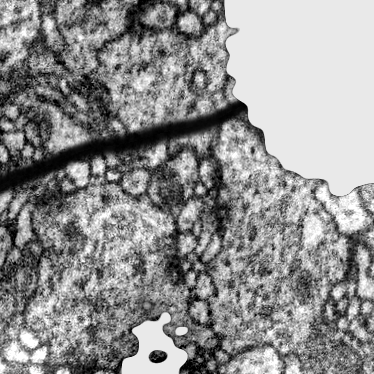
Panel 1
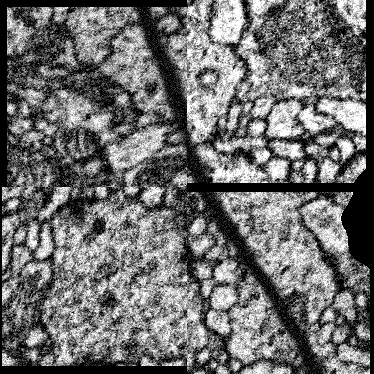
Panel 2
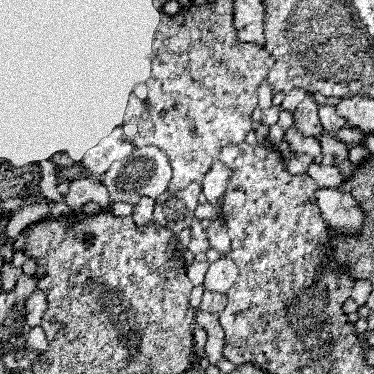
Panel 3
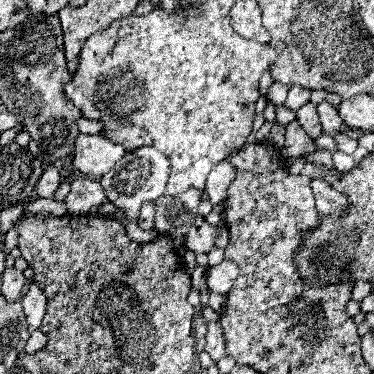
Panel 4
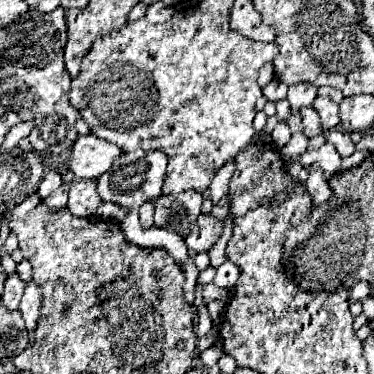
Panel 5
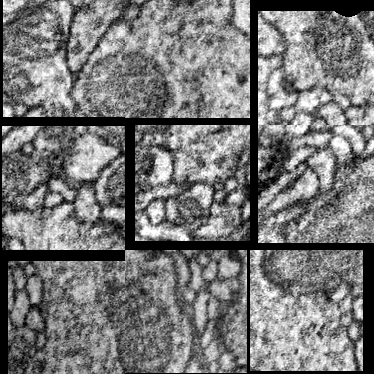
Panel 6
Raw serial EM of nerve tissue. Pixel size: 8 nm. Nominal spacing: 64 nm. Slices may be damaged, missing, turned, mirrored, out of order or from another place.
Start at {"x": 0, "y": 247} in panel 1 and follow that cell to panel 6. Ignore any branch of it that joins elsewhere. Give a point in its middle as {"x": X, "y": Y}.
{"x": 22, "y": 303}

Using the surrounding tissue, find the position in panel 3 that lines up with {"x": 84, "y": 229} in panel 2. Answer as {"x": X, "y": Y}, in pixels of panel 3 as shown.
{"x": 71, "y": 242}

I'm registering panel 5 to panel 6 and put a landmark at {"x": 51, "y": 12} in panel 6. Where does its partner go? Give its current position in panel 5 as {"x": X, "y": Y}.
{"x": 49, "y": 20}

